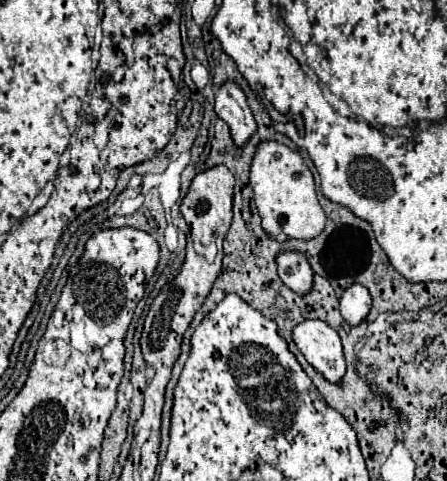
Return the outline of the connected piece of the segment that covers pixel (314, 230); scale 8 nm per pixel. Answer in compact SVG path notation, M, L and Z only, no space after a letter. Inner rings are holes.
M262 141L262 145L256 147L250 165L250 185L254 189L254 201L262 215L262 227L266 233L272 237L286 233L294 239L312 239L322 233L326 215L316 197L314 175L298 151L278 141Z

